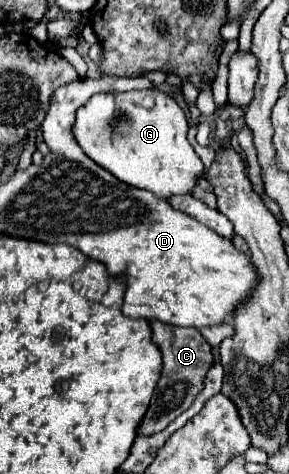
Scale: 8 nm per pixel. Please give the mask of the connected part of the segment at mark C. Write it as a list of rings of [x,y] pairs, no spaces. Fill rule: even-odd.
[[[152,321],[152,341],[162,351],[162,373],[158,379],[158,385],[154,389],[154,395],[150,399],[148,411],[142,417],[142,423],[138,425],[138,435],[154,435],[168,427],[182,411],[186,411],[194,397],[202,391],[204,377],[208,369],[212,367],[212,347],[208,341],[200,335],[198,329],[186,329],[186,327],[174,327],[166,325],[162,321]]]

